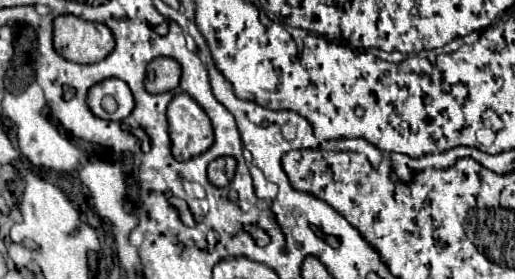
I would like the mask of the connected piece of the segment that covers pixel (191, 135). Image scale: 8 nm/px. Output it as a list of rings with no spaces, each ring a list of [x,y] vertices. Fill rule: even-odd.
[[[178,93],[168,105],[168,133],[178,161],[204,153],[214,143],[214,131],[204,109],[188,95]]]

